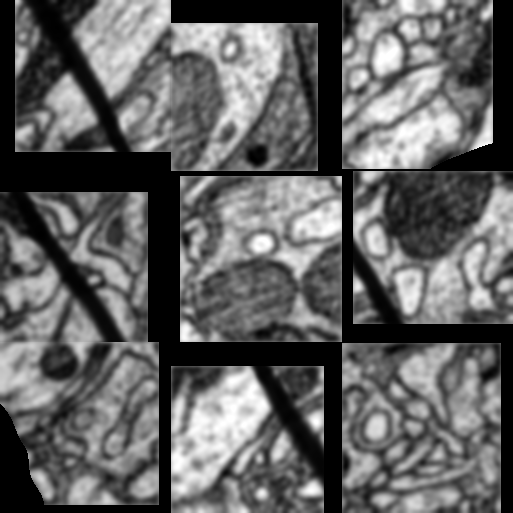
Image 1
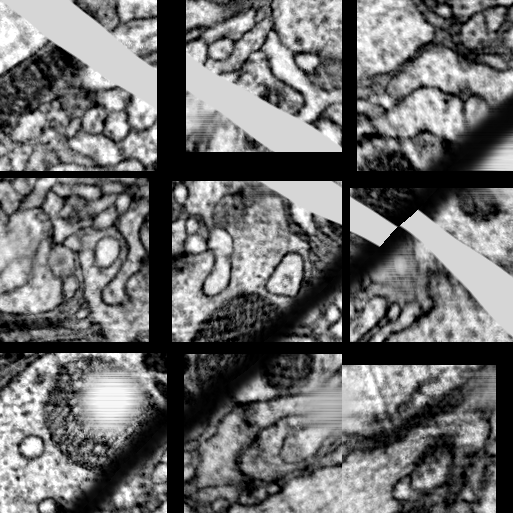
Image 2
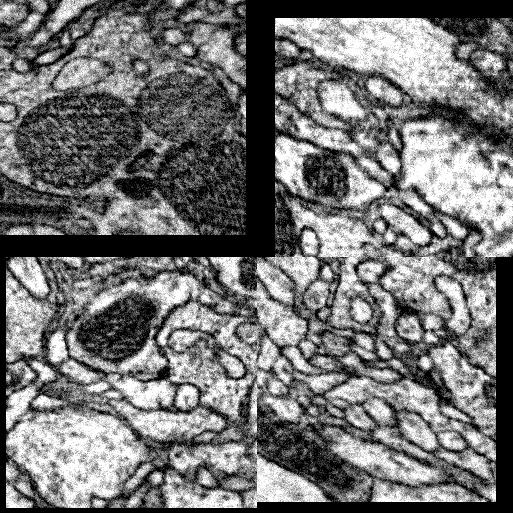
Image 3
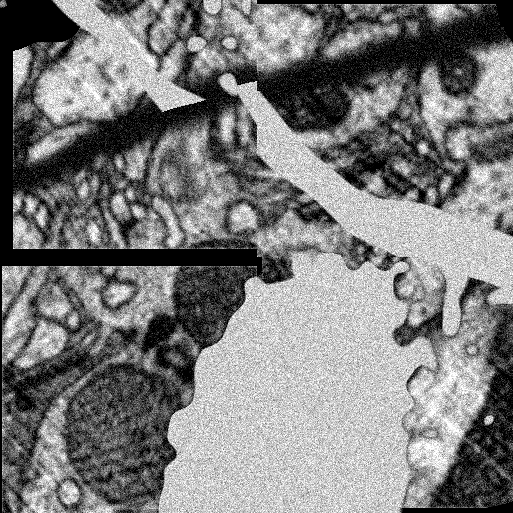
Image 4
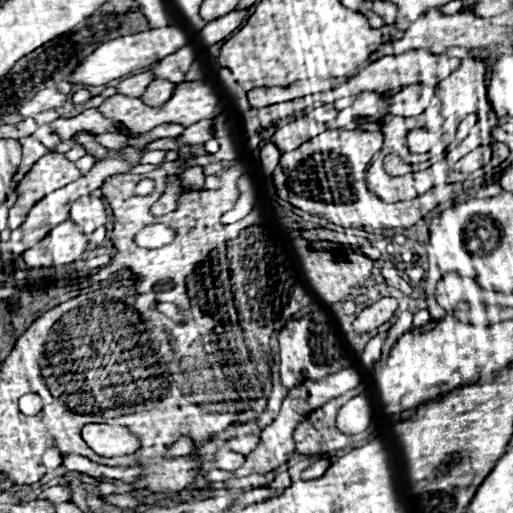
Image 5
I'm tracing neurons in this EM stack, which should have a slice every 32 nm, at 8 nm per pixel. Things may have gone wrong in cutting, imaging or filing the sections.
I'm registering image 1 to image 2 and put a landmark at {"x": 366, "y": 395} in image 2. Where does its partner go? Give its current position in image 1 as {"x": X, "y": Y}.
{"x": 230, "y": 393}

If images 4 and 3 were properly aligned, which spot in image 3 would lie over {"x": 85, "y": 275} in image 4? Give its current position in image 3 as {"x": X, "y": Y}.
{"x": 352, "y": 297}

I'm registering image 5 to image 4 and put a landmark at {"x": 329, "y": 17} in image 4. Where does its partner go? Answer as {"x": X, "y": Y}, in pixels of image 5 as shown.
{"x": 389, "y": 37}

